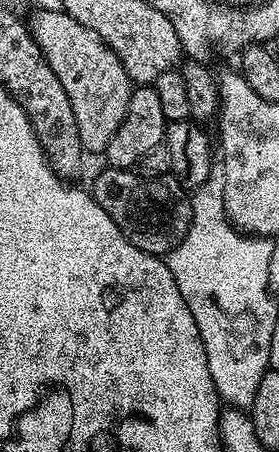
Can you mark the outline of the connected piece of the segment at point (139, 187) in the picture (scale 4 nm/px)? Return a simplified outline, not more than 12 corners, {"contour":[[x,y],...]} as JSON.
{"contour":[[107,167],[89,192],[127,242],[156,255],[189,231],[170,175]]}

